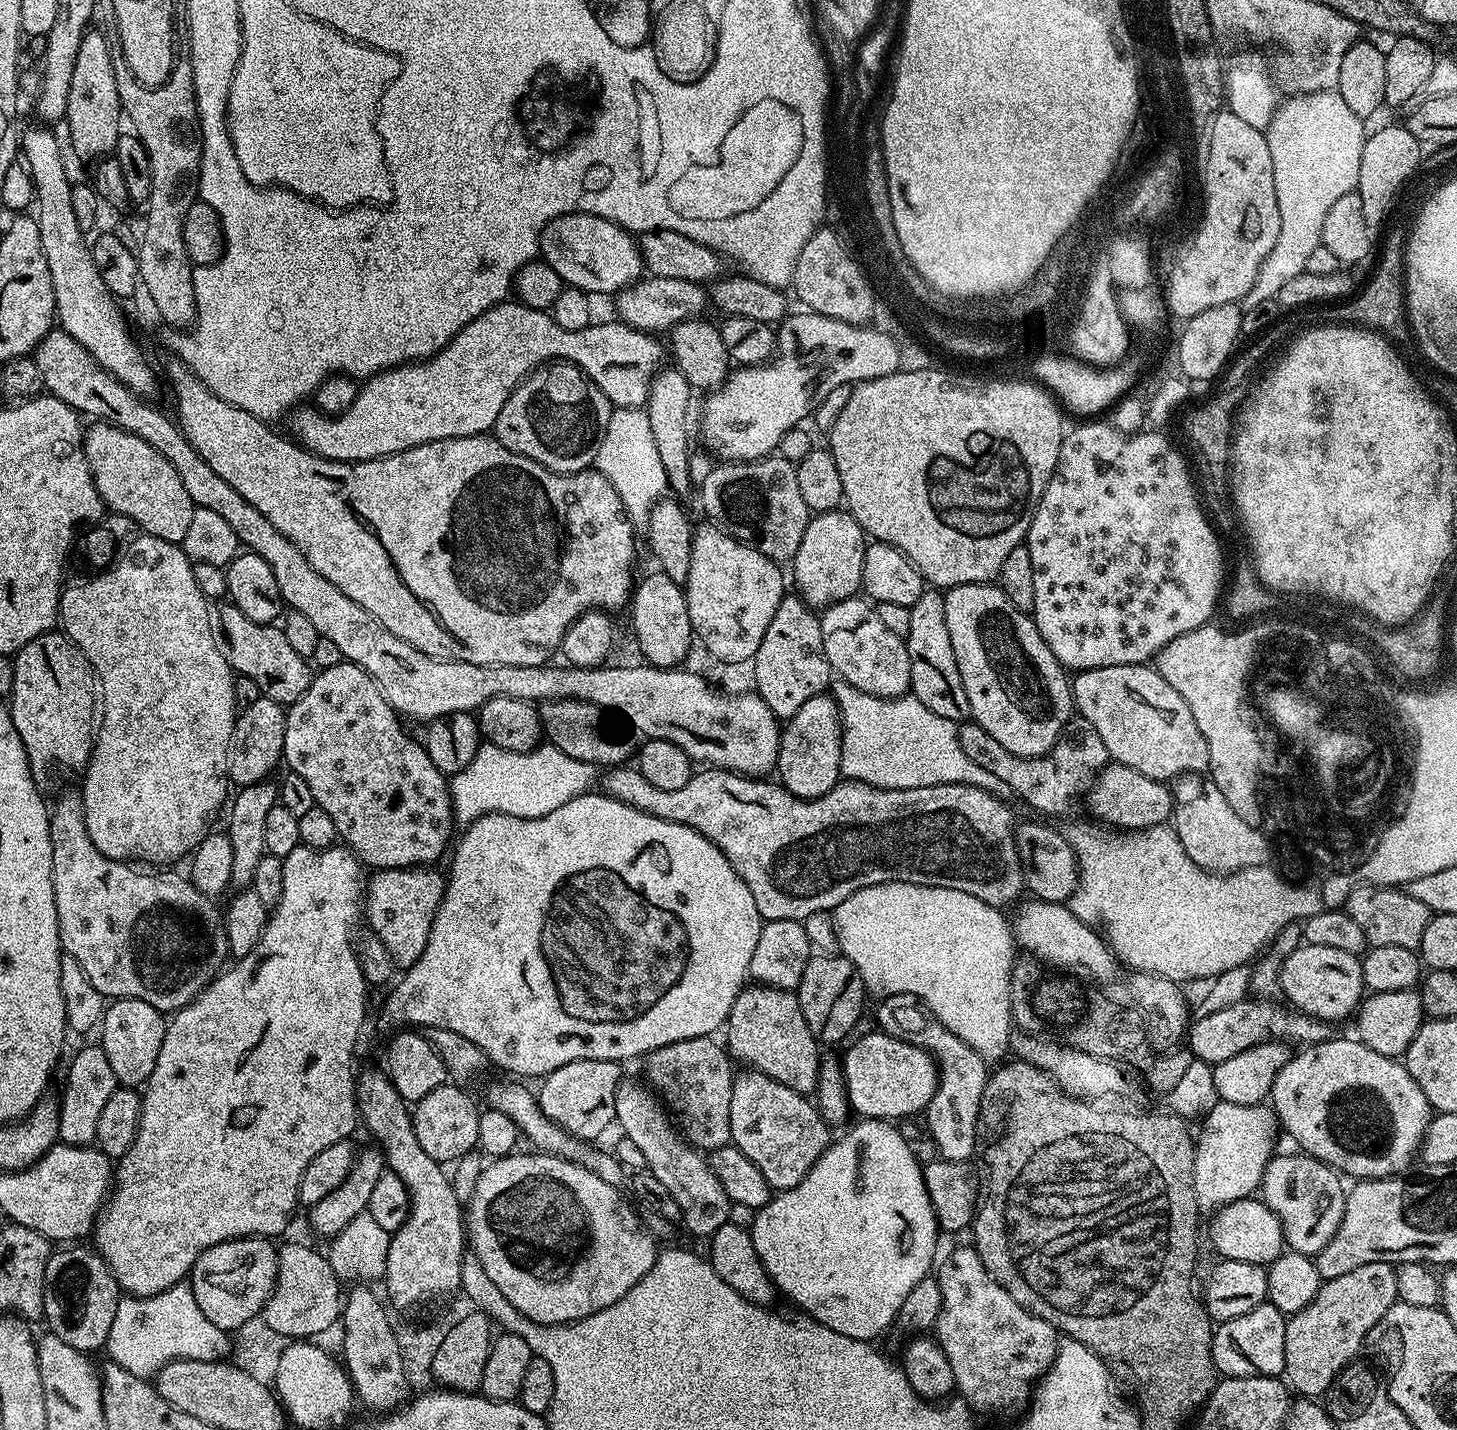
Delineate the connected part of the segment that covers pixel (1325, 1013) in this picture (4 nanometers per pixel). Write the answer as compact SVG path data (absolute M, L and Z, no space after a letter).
M1301 943L1294 954L1284 957L1280 965L1279 991L1291 1007L1319 1020L1337 1022L1353 1015L1359 1009L1366 989L1362 978L1361 957L1334 950L1330 946Z

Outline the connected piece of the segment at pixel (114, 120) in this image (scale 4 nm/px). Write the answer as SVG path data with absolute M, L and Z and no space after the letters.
M89 30L84 33L82 46L78 46L78 58L74 58L74 78L70 78L70 98L66 102L64 120L68 124L72 148L84 160L95 161L115 153L116 143L122 135L122 109L118 82L114 78L113 55L114 48L108 45L107 38Z

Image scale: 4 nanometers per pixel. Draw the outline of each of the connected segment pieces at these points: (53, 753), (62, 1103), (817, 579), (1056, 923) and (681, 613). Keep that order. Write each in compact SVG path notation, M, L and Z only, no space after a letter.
M63 631L43 632L38 638L26 642L22 650L15 653L14 686L8 704L12 715L14 730L22 738L22 746L28 755L32 767L32 777L41 790L49 790L56 780L63 778L67 772L83 773L92 757L92 745L96 742L98 731L98 681L92 664L82 654L82 650Z
M92 1042L76 1052L76 1057L68 1064L68 1081L64 1084L64 1097L59 1097L60 1121L59 1139L65 1144L81 1146L95 1145L98 1134L98 1117L106 1107L110 1094L118 1087L114 1078L114 1070L110 1070L110 1062L106 1062L106 1054L99 1043Z
M847 510L817 512L809 519L802 546L790 561L792 576L796 579L795 591L813 610L823 610L839 600L851 600L861 591L862 562L866 537L862 526Z
M1035 898L1026 900L1015 909L1017 912L1014 940L1019 947L1021 944L1028 951L1025 953L1029 957L1053 969L1067 970L1076 978L1089 976L1090 979L1097 980L1100 984L1112 984L1115 980L1123 978L1125 969L1121 961L1116 959L1112 949L1108 947L1103 935L1093 925L1079 920L1069 910L1067 903L1055 904Z
M653 570L644 581L635 585L630 597L632 628L640 643L640 652L653 668L675 668L683 665L688 651L694 645L694 633L682 585L666 573Z

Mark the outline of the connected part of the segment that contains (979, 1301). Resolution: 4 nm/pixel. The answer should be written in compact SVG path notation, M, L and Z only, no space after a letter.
M975 1247L956 1248L938 1268L942 1290L942 1310L936 1319L934 1338L940 1343L942 1354L950 1358L954 1370L955 1391L964 1399L973 1413L1004 1412L1015 1404L1029 1403L1034 1385L1047 1372L1056 1359L1058 1333L1056 1327L1034 1314L1030 1314L982 1266L982 1258Z

